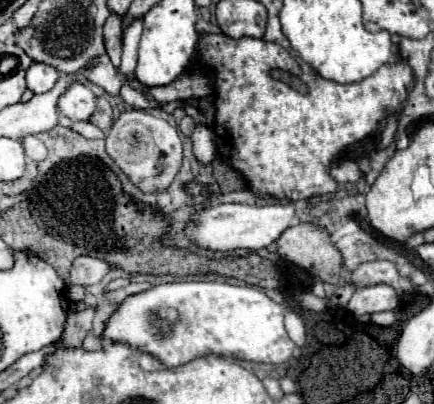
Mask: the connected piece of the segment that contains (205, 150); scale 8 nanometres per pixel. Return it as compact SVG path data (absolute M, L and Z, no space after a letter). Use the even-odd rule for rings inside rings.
M196 125L192 133L192 143L194 143L194 155L198 157L200 163L210 163L212 157L216 155L216 143L214 143L214 133L204 125Z

